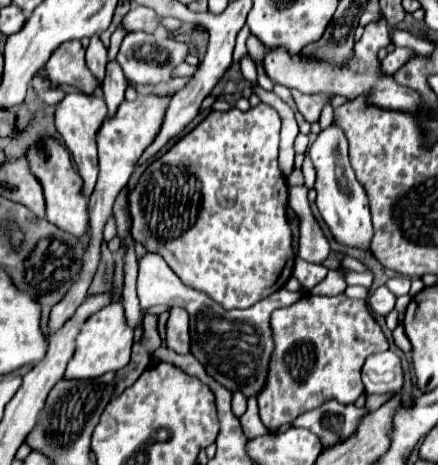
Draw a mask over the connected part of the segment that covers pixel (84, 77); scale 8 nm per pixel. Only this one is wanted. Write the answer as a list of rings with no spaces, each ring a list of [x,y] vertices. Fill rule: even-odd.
[[[66,41],[54,55],[50,55],[48,63],[42,67],[44,77],[52,85],[70,85],[78,91],[92,95],[96,87],[100,87],[98,79],[90,75],[90,69],[84,61],[84,47],[80,41]]]

